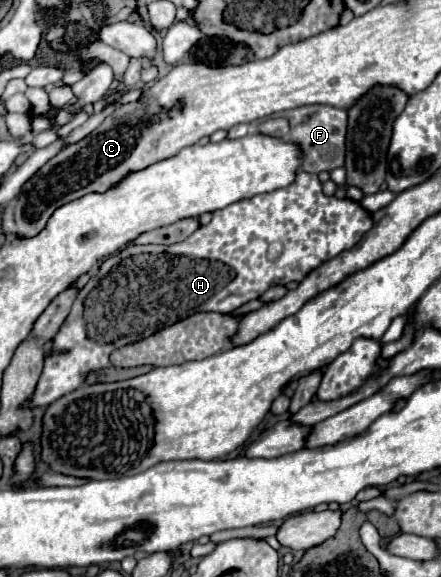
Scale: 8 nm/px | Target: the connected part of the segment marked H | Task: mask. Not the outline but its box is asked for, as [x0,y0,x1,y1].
[23,170,371,408]

